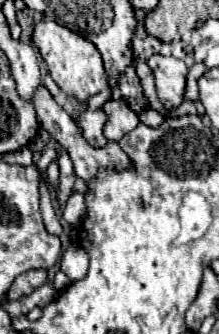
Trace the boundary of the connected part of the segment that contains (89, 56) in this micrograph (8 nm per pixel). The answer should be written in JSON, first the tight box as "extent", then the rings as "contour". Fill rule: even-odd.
{"extent":[33,20,109,102],"contour":[[[41,20],[41,22],[37,22],[35,32],[33,32],[33,44],[39,48],[49,74],[53,76],[53,80],[65,94],[77,98],[79,102],[85,102],[89,96],[109,88],[101,54],[97,52],[93,42],[81,38],[79,34],[71,32],[69,28],[59,26],[53,20]]]}

